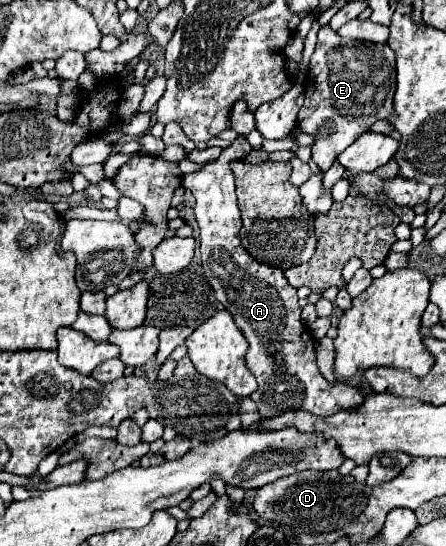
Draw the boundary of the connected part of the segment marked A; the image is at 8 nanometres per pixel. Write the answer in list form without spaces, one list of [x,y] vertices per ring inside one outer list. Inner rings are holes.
[[[234,141],[230,147],[226,147],[222,151],[222,155],[214,163],[208,163],[206,167],[198,169],[196,173],[184,175],[184,179],[182,179],[182,185],[186,189],[190,189],[196,197],[194,215],[196,215],[196,221],[198,221],[198,227],[200,227],[202,267],[204,267],[204,273],[208,277],[208,283],[212,285],[216,299],[224,305],[224,309],[228,309],[232,313],[236,325],[242,329],[246,341],[250,343],[248,353],[246,353],[246,365],[254,373],[254,377],[258,379],[258,389],[250,397],[256,401],[258,413],[262,417],[272,417],[272,415],[278,415],[278,413],[284,413],[284,411],[296,411],[296,409],[306,409],[314,415],[326,417],[330,413],[336,413],[338,409],[354,409],[354,405],[358,405],[358,401],[362,401],[362,393],[356,387],[342,387],[338,383],[330,383],[318,371],[314,341],[312,341],[308,329],[304,327],[304,323],[300,321],[300,307],[298,307],[296,289],[288,285],[288,281],[286,281],[286,277],[280,269],[266,267],[266,265],[258,263],[240,245],[240,237],[238,237],[240,211],[238,211],[238,205],[236,205],[234,173],[232,173],[228,163],[234,161],[234,159],[246,157],[250,151],[252,151],[252,147],[248,143]],[[288,375],[296,377],[300,383],[284,383],[284,379]]]

